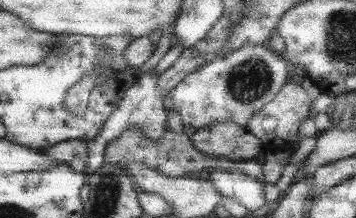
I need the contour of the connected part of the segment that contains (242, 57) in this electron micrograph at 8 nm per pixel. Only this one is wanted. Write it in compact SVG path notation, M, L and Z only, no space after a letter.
M244 45L224 57L212 58L204 62L202 66L198 66L195 71L185 74L184 78L181 78L180 82L169 91L170 98L168 98L167 106L178 114L183 126L191 126L195 130L224 121L235 122L240 128L245 129L251 116L258 112L287 82L288 67L288 63L282 59L281 55L276 55L267 45Z

